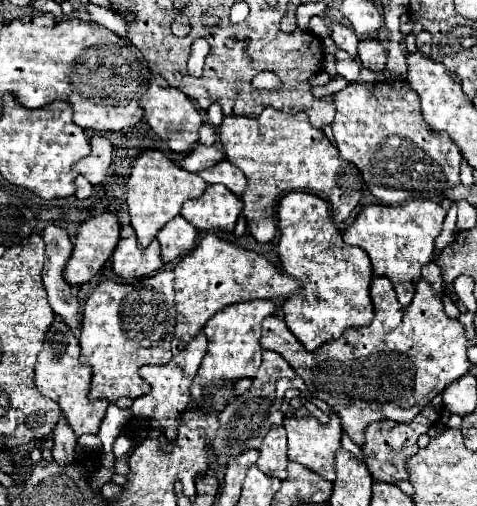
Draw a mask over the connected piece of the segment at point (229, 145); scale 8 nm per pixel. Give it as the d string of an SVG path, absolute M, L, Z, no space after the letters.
M266 107L260 117L224 117L220 125L220 141L226 159L236 165L248 179L240 199L244 203L242 215L250 235L258 243L266 243L276 233L276 205L278 199L290 191L308 191L330 203L332 217L344 221L362 197L362 175L358 169L342 161L336 145L318 129L314 129L306 113L286 115Z

